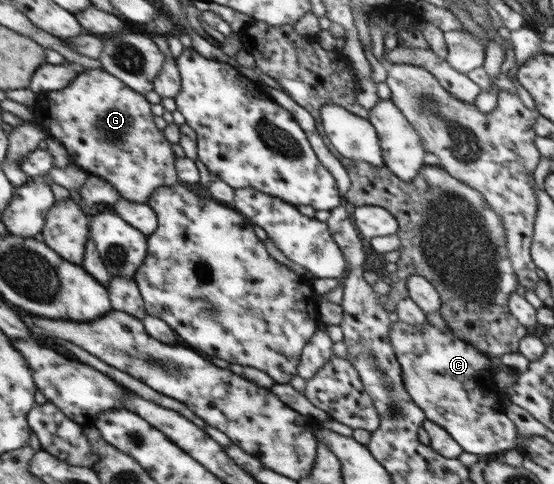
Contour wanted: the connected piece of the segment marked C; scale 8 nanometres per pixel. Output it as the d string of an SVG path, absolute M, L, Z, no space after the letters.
M398 321L391 323L389 338L393 350L402 368L402 379L406 391L415 404L425 413L427 419L444 428L463 452L477 456L498 457L504 451L516 448L517 427L505 414L502 393L493 382L493 372L489 368L490 357L479 350L473 343L460 339L451 329L439 330L428 321L410 325Z

